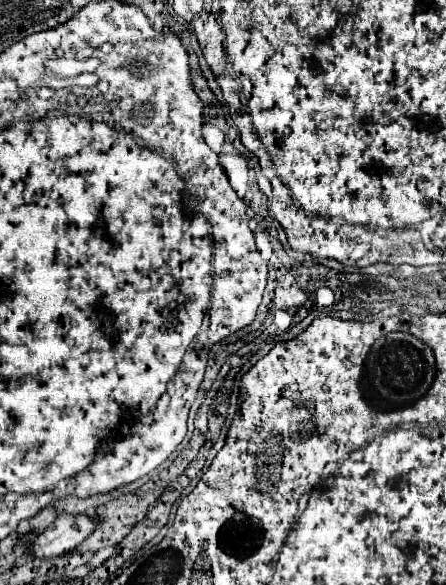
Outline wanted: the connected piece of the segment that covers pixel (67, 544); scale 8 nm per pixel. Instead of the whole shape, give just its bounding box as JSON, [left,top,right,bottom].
[30,513,96,557]

